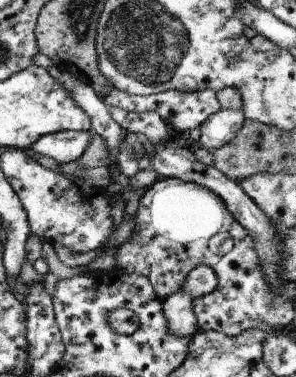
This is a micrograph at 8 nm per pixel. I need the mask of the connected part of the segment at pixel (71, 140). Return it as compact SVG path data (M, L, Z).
M60 131L41 136L31 145L30 153L54 159L58 164L78 161L92 142L90 131Z

